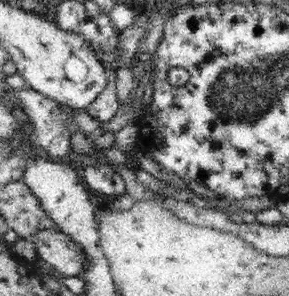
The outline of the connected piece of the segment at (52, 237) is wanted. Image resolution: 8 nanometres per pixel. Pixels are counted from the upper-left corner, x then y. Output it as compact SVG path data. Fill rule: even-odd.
M54 229L37 230L29 239L34 243L37 259L47 262L64 277L79 277L85 257L67 235Z

